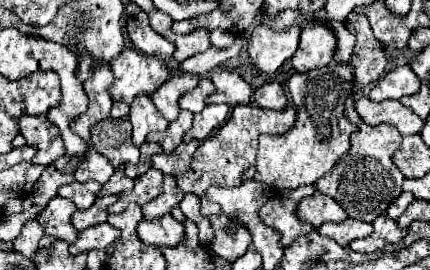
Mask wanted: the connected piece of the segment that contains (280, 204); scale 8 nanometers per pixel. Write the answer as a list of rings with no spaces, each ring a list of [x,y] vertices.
[[[296,188],[294,192],[276,192],[260,210],[260,220],[278,230],[280,232],[280,244],[286,248],[294,242],[296,236],[308,234],[312,230],[310,224],[298,220],[298,216],[294,214],[296,204],[300,202],[300,198],[306,198],[314,192],[314,188]]]

